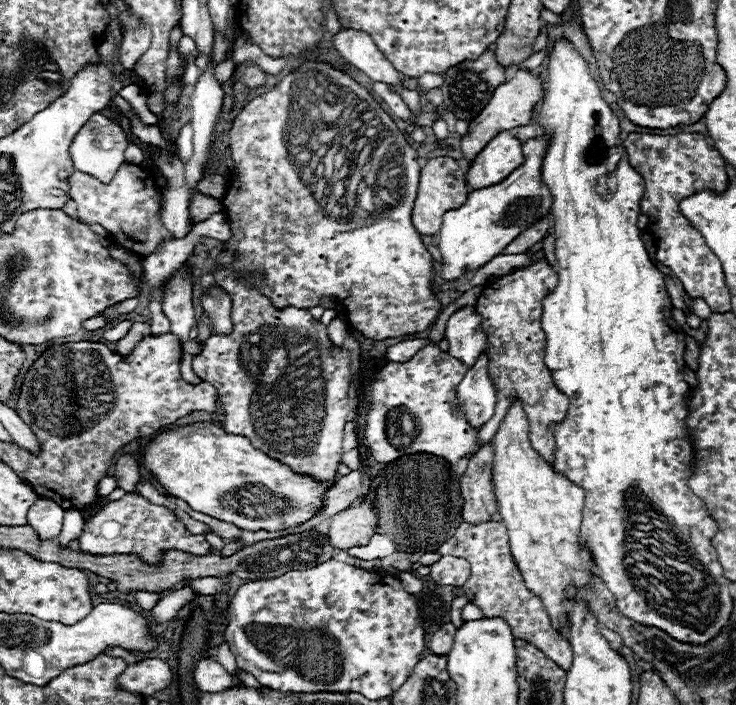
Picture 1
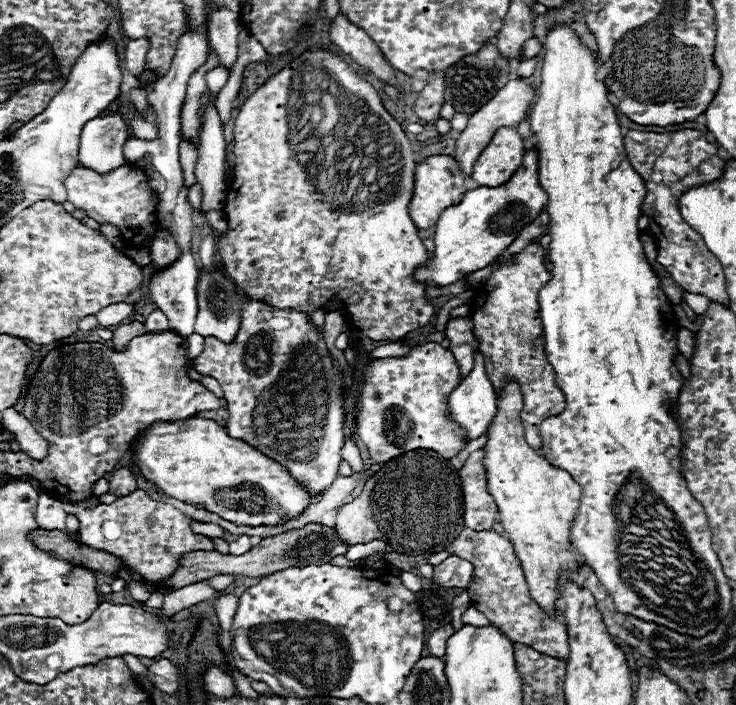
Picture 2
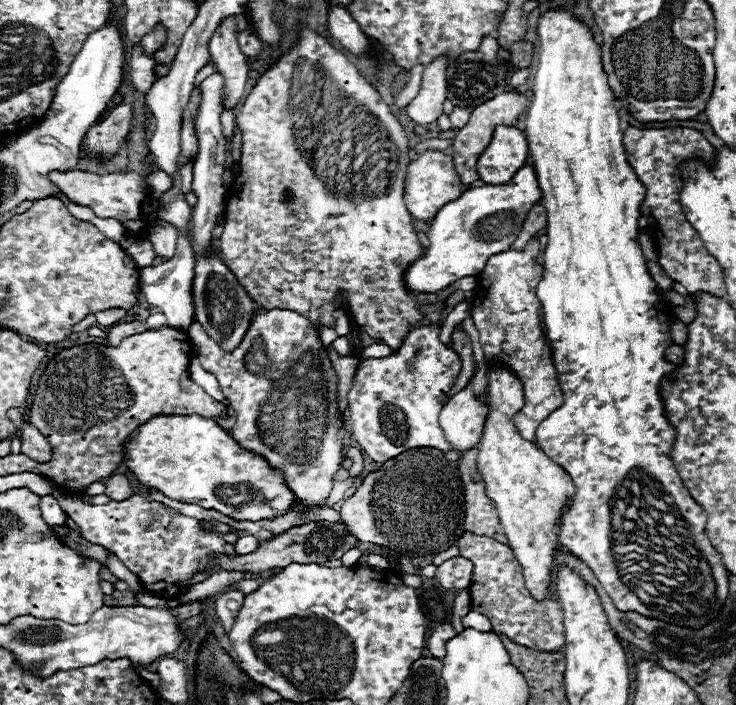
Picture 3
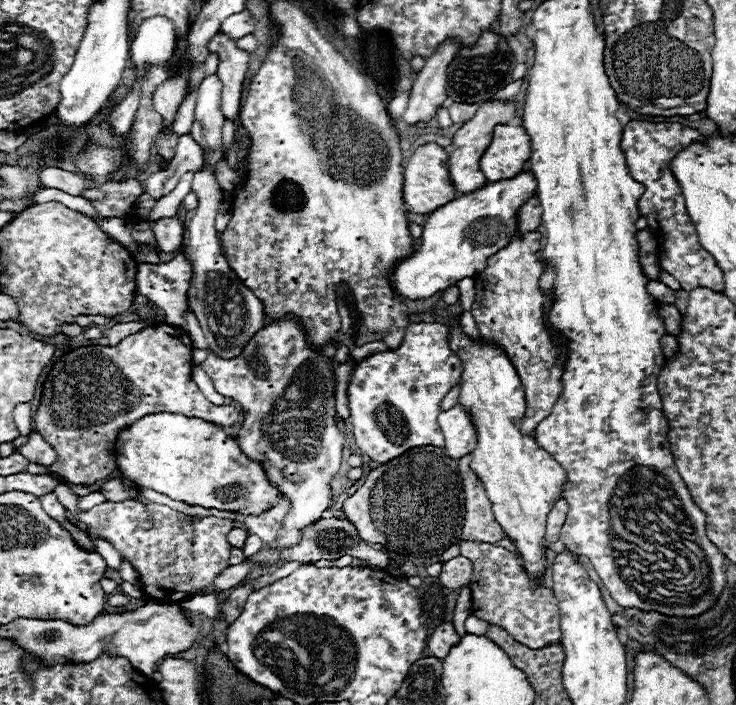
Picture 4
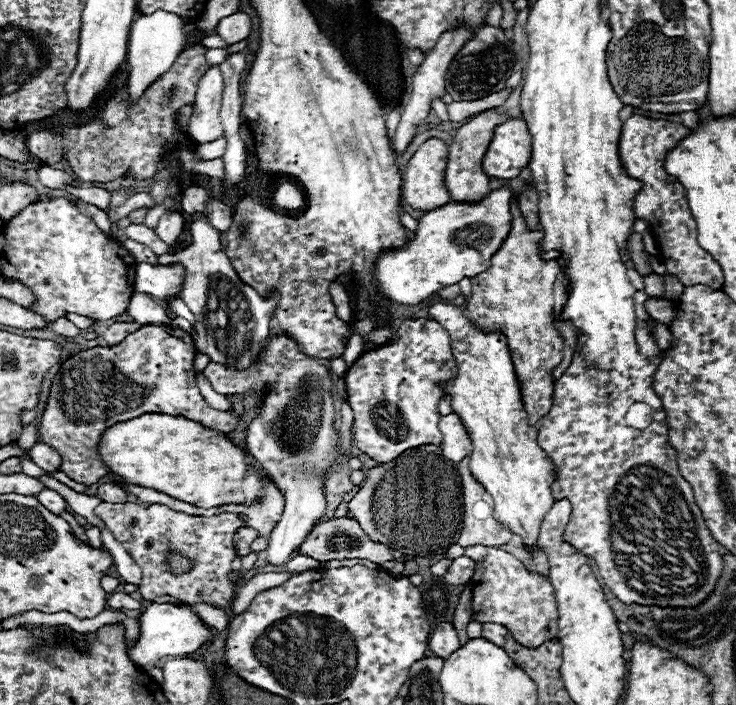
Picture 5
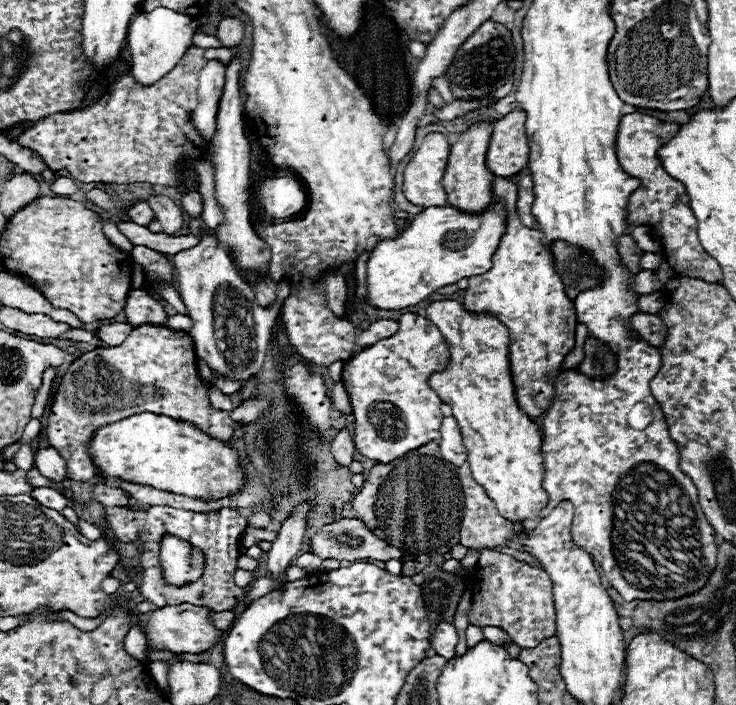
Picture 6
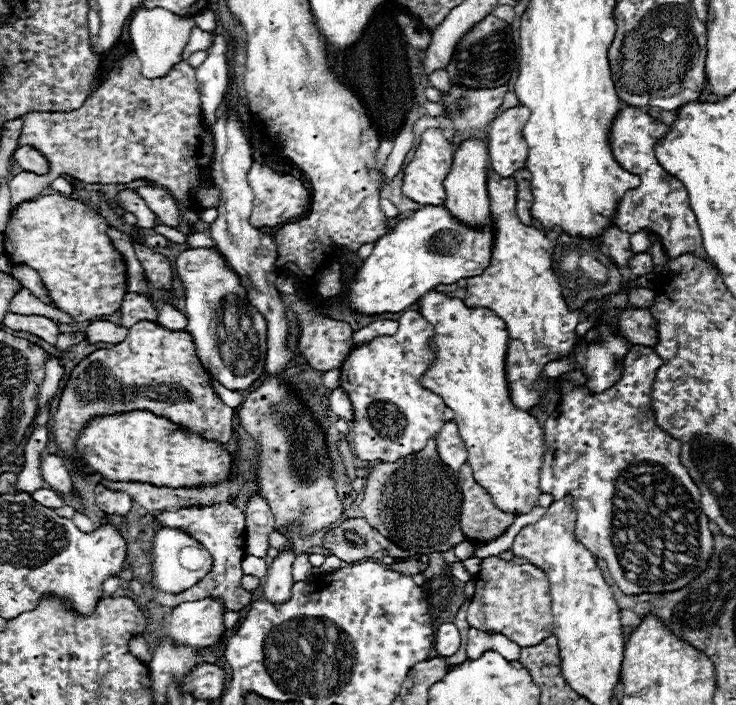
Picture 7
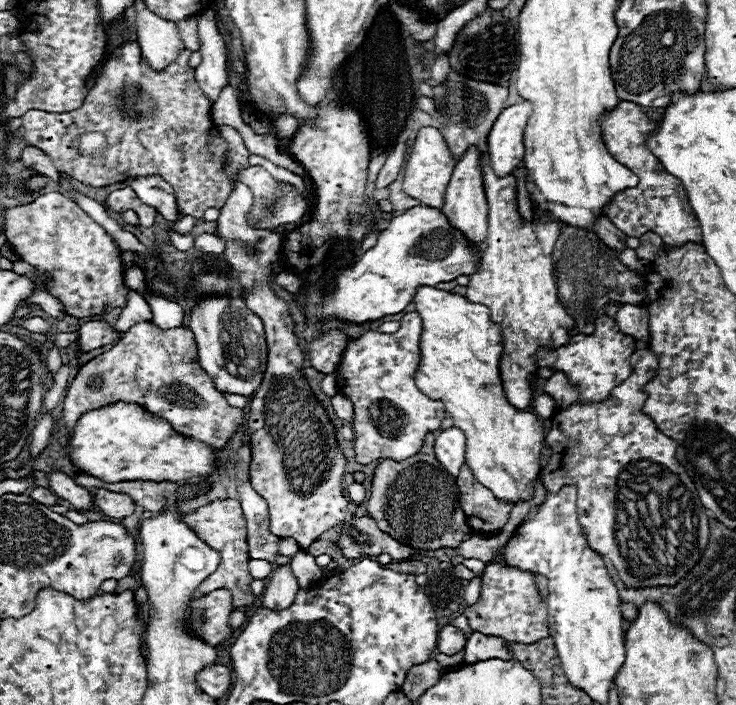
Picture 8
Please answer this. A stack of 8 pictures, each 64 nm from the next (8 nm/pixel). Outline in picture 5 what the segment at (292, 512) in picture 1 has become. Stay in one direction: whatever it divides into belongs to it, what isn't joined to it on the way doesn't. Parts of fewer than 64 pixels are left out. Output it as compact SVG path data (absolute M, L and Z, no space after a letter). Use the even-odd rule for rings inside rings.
M142 414L134 420L118 422L102 434L98 454L110 472L122 480L154 488L200 508L236 502L250 504L264 492L260 474L244 464L244 454L238 446L222 434L182 416Z

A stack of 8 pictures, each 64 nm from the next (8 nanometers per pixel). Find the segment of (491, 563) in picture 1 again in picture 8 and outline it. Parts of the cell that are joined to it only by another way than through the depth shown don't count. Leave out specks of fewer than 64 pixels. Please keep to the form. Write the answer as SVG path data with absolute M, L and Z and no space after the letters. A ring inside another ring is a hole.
M490 562L484 568L482 596L476 604L464 610L464 616L468 618L474 632L482 632L486 636L502 636L510 642L532 644L548 636L546 600L538 596L538 590L532 582L532 572L522 572L498 562Z

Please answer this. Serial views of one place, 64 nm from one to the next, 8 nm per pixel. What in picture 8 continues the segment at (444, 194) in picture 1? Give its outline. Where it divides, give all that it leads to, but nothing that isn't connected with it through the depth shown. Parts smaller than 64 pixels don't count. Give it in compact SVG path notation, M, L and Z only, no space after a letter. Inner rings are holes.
M424 126L418 130L418 136L414 140L414 146L410 150L410 158L404 166L404 192L416 200L420 200L426 206L442 208L444 204L444 192L450 182L452 170L456 162L448 150L448 144L444 142L444 136L438 128Z

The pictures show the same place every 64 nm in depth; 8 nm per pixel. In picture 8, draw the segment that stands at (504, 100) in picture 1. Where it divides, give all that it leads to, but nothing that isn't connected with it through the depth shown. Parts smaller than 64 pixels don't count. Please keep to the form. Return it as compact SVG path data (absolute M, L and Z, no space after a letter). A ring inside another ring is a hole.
M468 148L462 156L462 160L456 164L448 188L446 188L446 196L444 196L444 206L440 208L442 214L448 218L448 222L462 232L462 236L474 244L474 246L482 246L486 240L486 230L488 230L488 202L486 202L486 194L484 194L484 184L482 184L482 170L480 170L480 152L476 148Z

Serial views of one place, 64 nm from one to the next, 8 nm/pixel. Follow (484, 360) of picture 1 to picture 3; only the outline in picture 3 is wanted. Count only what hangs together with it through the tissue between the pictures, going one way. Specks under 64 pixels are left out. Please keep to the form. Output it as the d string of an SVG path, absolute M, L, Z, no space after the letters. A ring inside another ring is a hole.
M474 326L468 328L466 332L468 332L468 336L472 340L472 350L474 350L474 360L478 364L478 374L470 380L470 384L462 392L458 392L448 404L444 404L444 408L440 412L440 418L438 418L440 420L440 426L442 426L444 434L446 434L446 440L450 442L452 450L458 452L458 454L462 454L462 452L466 452L470 448L476 448L476 444L482 438L482 426L484 426L484 418L486 418L486 412L488 412L486 406L482 406L480 402L474 400L474 394L478 394L478 392L482 392L486 388L486 374L484 374L484 368L482 368L484 352L482 352L482 346L476 344L476 336L474 336L476 330L474 330Z

